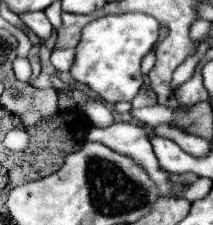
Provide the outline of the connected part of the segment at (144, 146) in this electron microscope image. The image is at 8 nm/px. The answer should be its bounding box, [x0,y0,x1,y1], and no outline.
[86,120,169,196]

